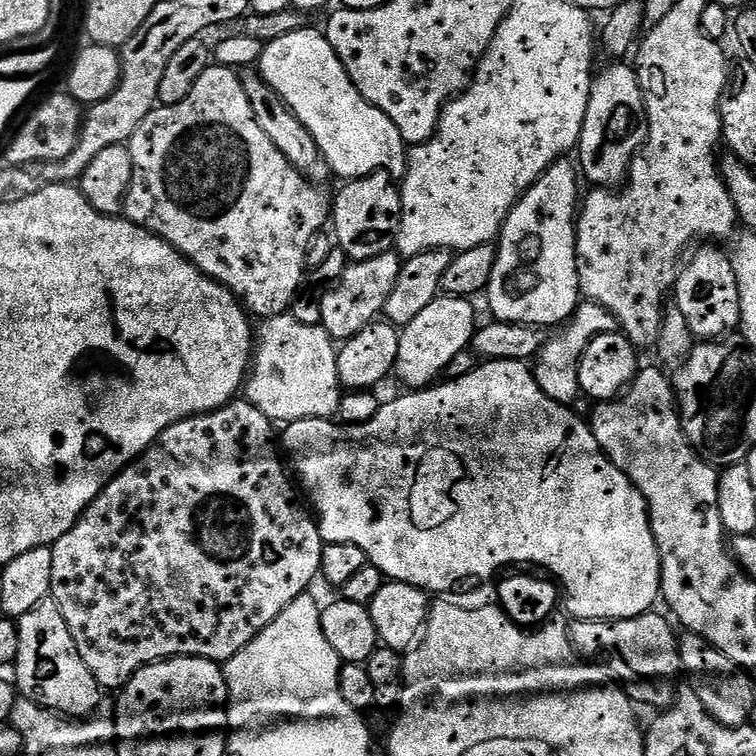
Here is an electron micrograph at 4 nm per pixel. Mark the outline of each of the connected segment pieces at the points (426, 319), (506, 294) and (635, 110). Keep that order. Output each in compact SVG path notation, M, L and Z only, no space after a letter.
M437 296L426 310L422 310L415 316L414 322L410 322L405 328L400 329L400 341L398 342L398 358L394 369L395 379L400 379L408 390L423 390L435 385L441 379L440 372L444 372L456 360L456 355L463 348L467 349L472 343L472 335L478 327L476 320L476 308L471 299L462 296Z
M561 158L555 164L551 164L517 200L510 214L505 218L504 225L500 227L494 270L490 274L490 282L486 289L488 308L495 319L515 324L560 326L572 317L577 304L582 299L576 265L576 217L578 215L576 176L578 180L578 172L573 161L572 164L570 161L571 159Z
M624 62L608 63L612 64L595 73L578 145L579 171L583 179L585 176L589 180L589 185L598 188L612 188L625 183L628 167L648 137L648 115L635 67L628 65L627 68Z

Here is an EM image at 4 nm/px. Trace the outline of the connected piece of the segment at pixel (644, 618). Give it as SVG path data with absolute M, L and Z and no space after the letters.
M653 610L625 620L572 620L568 625L568 636L581 657L592 662L603 661L609 673L623 685L637 705L649 704L655 710L663 710L676 698L676 679L681 679L682 669L677 629L668 625L667 615L659 616L658 613Z

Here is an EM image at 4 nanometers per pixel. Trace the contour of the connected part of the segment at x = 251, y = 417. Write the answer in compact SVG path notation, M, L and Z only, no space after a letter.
M229 402L223 408L217 408L215 412L205 412L202 416L187 416L166 429L151 448L136 457L100 491L98 498L94 498L92 505L81 514L75 526L51 545L54 566L50 569L50 599L58 606L62 618L66 618L70 638L74 638L74 646L78 646L78 654L82 654L86 670L94 674L101 689L119 690L126 682L130 682L130 678L134 678L139 668L145 668L159 660L170 660L174 656L201 656L207 660L227 662L263 628L270 626L270 622L274 622L274 618L278 618L278 614L282 614L282 610L286 610L286 606L290 606L294 598L305 595L311 589L308 587L311 586L312 579L320 576L322 550L325 546L324 539L320 536L320 525L317 517L296 501L297 489L294 484L292 489L277 441L276 444L272 441L273 421L268 420L266 414L262 414L262 410L258 410L253 404L236 403Z

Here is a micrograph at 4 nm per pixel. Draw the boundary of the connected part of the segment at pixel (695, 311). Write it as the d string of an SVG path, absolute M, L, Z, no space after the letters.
M697 247L683 261L680 271L676 274L674 307L682 310L682 315L685 316L693 337L704 342L715 342L735 333L732 331L740 328L738 278L734 274L731 255L720 248L723 247Z

